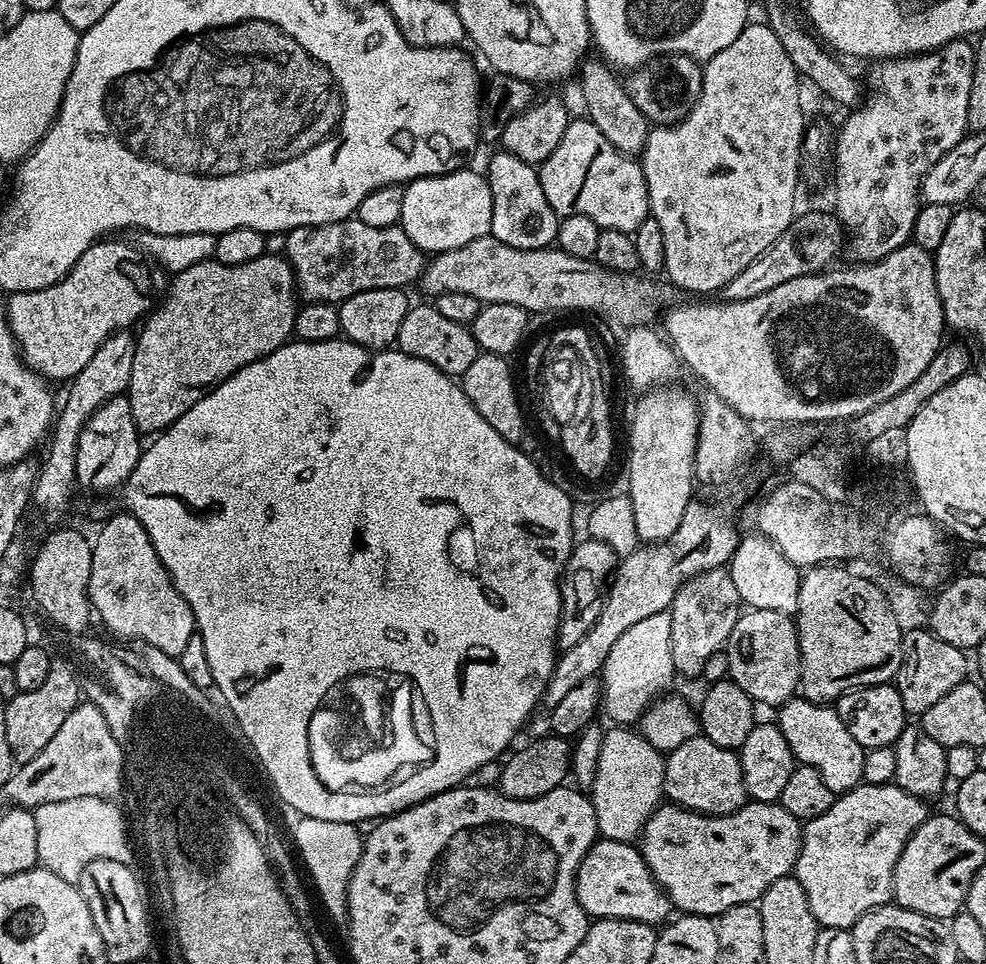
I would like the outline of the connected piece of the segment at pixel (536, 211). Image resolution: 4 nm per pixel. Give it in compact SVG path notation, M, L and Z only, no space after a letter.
M496 150L488 160L486 175L492 199L490 235L518 250L538 250L555 245L561 217L557 216L550 202L546 202L539 171L533 165L522 162L522 158L514 158L514 154Z

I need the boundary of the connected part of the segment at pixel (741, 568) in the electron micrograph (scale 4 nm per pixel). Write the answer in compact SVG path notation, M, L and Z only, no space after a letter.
M759 534L745 535L734 550L726 567L734 586L740 595L741 605L758 610L778 610L778 614L795 617L798 610L798 590L800 589L801 569L770 538Z

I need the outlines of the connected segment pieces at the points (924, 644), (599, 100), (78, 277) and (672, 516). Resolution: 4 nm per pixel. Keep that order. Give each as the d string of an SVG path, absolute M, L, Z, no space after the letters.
M927 627L908 628L904 634L904 653L902 654L902 666L898 670L894 681L898 694L902 698L902 706L905 713L909 717L919 718L923 712L930 710L930 706L934 706L934 702L939 702L946 694L950 694L950 690L954 690L954 686L958 686L969 675L968 664L970 668L970 660L966 657L965 649L958 646L950 646L950 642L942 642L942 638L938 638Z
M588 58L581 63L578 69L578 81L580 80L580 96L584 99L586 119L606 137L606 142L614 146L624 156L639 157L643 152L648 134L650 121L638 106L634 106L634 100L630 98L627 87L612 74L613 69L601 59Z
M116 238L97 239L54 286L13 292L7 297L8 325L12 328L12 337L16 339L21 357L28 367L49 382L71 381L82 370L82 366L94 358L94 350L98 350L106 338L110 338L113 332L131 329L135 320L143 321L154 307L157 296L156 276L152 273L153 261L135 243L123 244L120 240L112 239Z
M658 386L653 390L647 391L640 401L636 404L636 413L632 416L632 433L628 436L628 489L626 495L628 501L632 503L632 513L634 514L634 526L636 532L640 535L641 541L650 544L659 544L661 540L670 538L674 530L678 530L678 522L682 522L682 514L686 514L686 506L693 503L692 484L696 474L696 435L700 429L700 415L698 413L697 397L692 397L690 393L683 392L677 386Z

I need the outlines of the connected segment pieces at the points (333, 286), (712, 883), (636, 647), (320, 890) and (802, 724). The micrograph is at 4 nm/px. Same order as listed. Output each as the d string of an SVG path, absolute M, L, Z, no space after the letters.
M355 218L346 220L339 220L333 224L319 224L317 228L314 226L302 226L301 228L294 228L288 233L288 241L284 247L286 259L292 266L292 273L296 276L296 287L299 295L305 301L317 300L318 302L326 302L327 304L340 305L346 298L350 298L354 294L362 294L362 290L386 290L387 288L403 288L407 289L408 284L415 285L420 279L420 275L424 272L424 265L426 263L425 253L420 251L418 246L414 246L414 242L410 242L410 238L398 226L395 228L379 228L378 226L366 226L366 222Z
M671 802L659 805L638 837L638 847L644 855L650 874L660 883L660 889L672 899L673 909L690 916L719 918L730 906L756 904L760 895L778 878L789 875L796 867L802 846L802 822L790 814L779 802L758 804L745 802L737 812L725 816L703 816L689 808L680 808Z
M659 612L630 626L630 630L614 642L602 669L603 715L605 712L616 726L635 725L653 701L669 691L667 688L677 676L670 654L670 614Z
M300 816L297 819L297 824L292 828L292 840L291 843L294 845L296 843L295 851L298 853L300 851L300 856L304 859L303 871L306 873L308 871L307 879L310 881L312 879L311 887L314 889L316 887L315 895L318 897L320 895L320 900L324 903L324 908L333 916L334 919L343 921L348 915L348 883L352 877L352 871L354 866L358 862L358 858L362 854L364 849L364 836L361 829L355 824L347 824L346 822L326 822L322 818L310 818L309 816Z
M793 698L779 705L778 712L780 729L797 765L814 766L814 770L822 774L822 782L826 782L826 786L837 794L846 793L862 783L862 762L866 749L854 742L850 730L846 730L846 722L838 718L835 707Z

